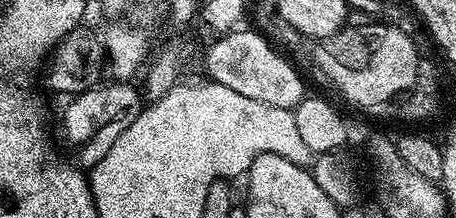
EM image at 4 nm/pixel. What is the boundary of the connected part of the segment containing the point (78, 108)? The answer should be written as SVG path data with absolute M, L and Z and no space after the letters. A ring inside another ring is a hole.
M109 82L110 85L104 87L102 85L97 85L97 86L91 86L89 89L86 91L77 94L76 96L73 96L69 101L71 101L65 111L64 115L62 117L62 131L67 139L67 141L76 149L76 157L78 159L77 164L79 166L82 166L83 168L86 169L91 169L94 167L96 163L100 161L108 153L108 150L110 147L112 147L113 143L115 143L116 139L120 137L128 129L128 124L132 123L133 119L136 119L136 115L142 112L144 108L144 99L141 93L141 90L138 88L138 90L133 86L131 82Z

